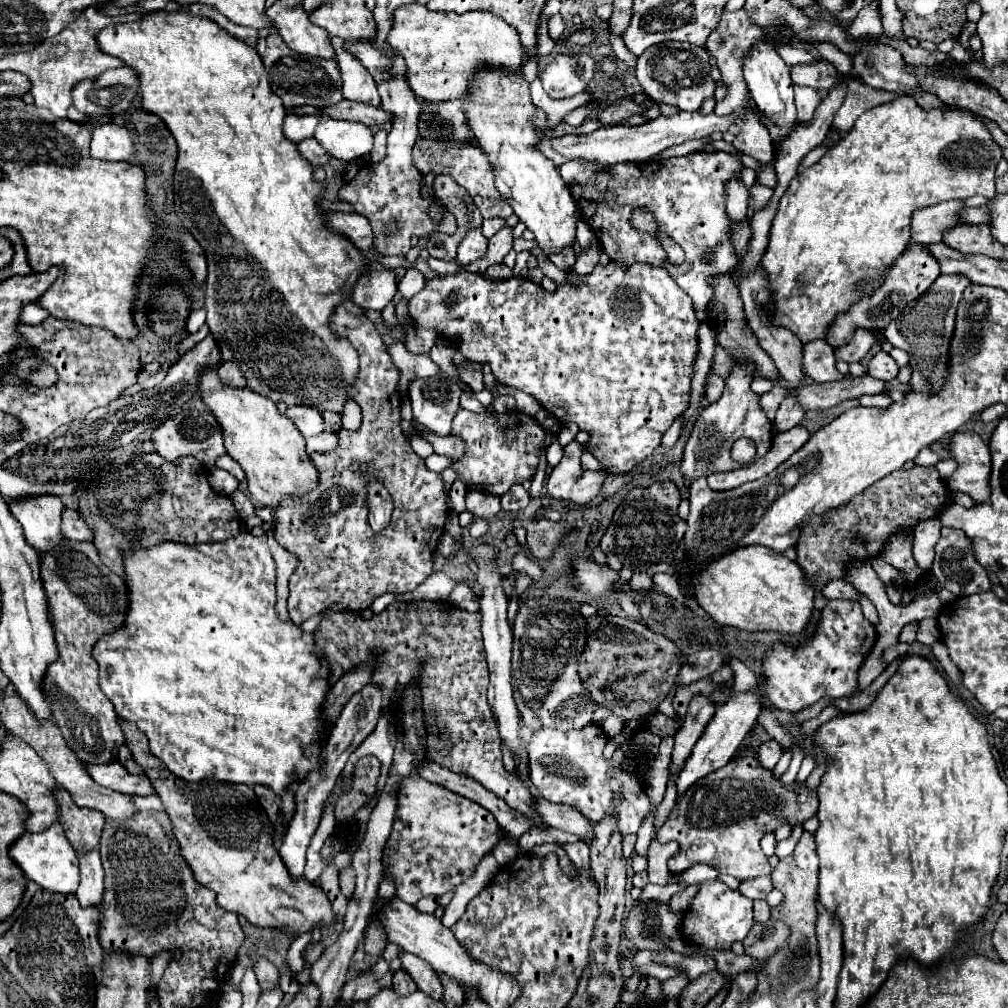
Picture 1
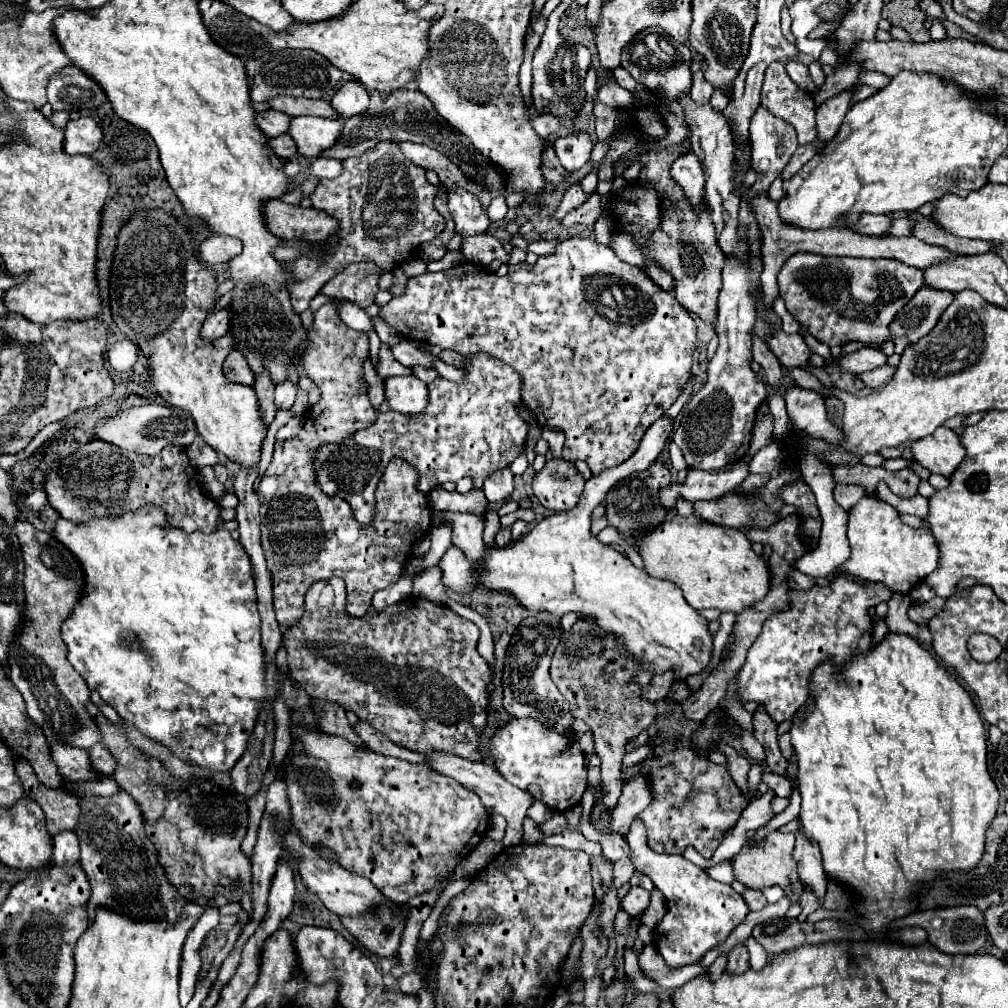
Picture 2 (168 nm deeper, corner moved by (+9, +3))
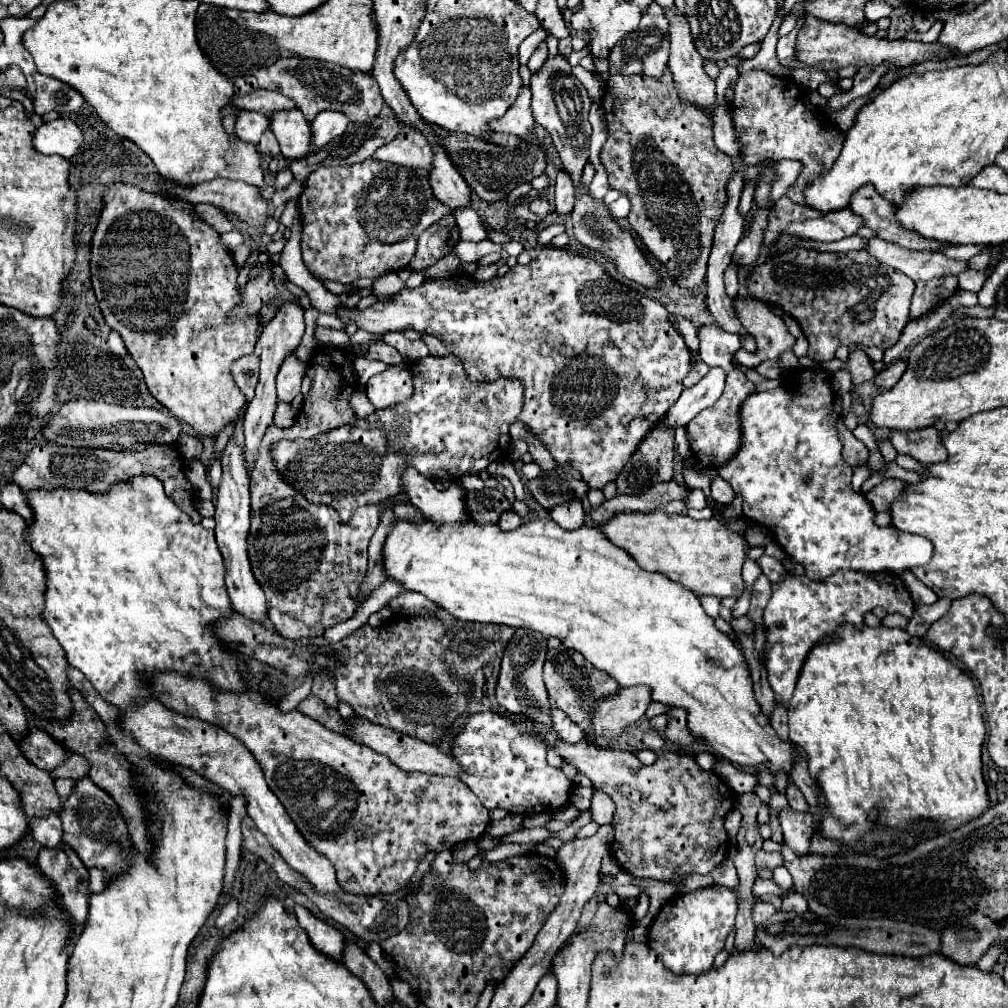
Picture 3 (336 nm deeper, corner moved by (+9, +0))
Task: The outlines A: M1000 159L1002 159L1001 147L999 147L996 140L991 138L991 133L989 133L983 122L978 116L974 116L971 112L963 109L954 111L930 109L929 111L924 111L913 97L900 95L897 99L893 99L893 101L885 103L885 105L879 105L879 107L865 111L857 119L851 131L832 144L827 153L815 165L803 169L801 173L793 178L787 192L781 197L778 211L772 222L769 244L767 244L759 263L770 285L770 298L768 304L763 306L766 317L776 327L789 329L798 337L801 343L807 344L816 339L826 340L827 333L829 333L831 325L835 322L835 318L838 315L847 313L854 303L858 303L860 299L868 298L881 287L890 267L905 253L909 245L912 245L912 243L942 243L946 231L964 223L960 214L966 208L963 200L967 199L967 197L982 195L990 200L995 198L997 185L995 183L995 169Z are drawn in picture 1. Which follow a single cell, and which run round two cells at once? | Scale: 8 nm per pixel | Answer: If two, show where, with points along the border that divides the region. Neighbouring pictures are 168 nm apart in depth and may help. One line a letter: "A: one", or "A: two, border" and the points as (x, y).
A: two, border (962, 200), (960, 198), (953, 198), (917, 209), (912, 214), (909, 223), (912, 242)

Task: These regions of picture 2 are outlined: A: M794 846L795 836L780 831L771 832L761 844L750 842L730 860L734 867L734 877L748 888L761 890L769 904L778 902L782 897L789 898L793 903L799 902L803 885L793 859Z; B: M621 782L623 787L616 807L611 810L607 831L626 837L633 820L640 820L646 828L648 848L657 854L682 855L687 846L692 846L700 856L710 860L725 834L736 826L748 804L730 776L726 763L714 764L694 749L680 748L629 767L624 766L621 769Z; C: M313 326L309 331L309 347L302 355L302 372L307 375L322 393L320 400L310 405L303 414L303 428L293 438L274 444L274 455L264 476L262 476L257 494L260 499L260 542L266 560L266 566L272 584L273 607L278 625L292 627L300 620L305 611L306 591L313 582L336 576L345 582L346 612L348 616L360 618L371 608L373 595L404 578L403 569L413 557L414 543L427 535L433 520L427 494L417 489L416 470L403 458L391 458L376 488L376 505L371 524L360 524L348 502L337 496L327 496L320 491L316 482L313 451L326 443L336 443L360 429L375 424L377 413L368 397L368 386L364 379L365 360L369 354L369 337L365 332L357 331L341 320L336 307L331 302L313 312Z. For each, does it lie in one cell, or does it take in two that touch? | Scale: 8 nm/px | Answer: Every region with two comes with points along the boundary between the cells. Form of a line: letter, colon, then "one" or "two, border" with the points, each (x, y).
A: two, border (761, 890), (766, 886), (777, 884), (783, 889), (785, 896)
B: two, border (623, 783), (638, 774), (641, 774), (647, 780), (651, 800), (637, 818)
C: one

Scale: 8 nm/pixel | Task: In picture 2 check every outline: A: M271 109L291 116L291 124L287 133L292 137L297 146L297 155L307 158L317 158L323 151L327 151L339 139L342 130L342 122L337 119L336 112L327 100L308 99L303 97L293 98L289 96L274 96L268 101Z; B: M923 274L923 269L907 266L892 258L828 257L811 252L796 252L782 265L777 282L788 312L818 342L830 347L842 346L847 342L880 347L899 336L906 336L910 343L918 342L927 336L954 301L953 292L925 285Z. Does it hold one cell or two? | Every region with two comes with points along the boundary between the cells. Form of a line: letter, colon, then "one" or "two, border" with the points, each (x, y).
A: two, border (292, 117), (296, 115), (312, 115), (335, 118)
B: two, border (924, 285), (915, 292), (888, 325), (888, 330), (894, 337)

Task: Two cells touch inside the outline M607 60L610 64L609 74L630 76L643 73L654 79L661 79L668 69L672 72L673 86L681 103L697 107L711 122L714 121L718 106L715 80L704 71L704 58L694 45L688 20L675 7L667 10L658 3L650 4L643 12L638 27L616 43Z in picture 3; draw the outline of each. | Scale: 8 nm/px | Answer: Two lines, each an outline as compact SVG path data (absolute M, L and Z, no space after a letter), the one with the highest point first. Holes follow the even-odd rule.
M658 3L650 4L643 12L638 27L630 31L619 43L616 43L609 59L609 74L620 74L624 76L643 73L654 79L661 79L668 69L670 56L670 31L668 18L664 16L663 7Z
M675 7L671 10L663 8L663 12L664 16L668 18L670 31L668 70L672 72L673 86L677 92L677 98L685 106L697 107L712 122L715 118L715 109L718 106L715 80L711 79L704 71L704 58L698 53L694 45L688 20Z

